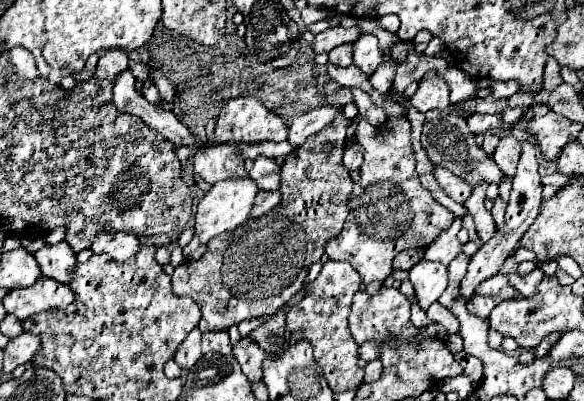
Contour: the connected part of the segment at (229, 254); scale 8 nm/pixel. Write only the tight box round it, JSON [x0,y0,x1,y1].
[173,108,353,333]

